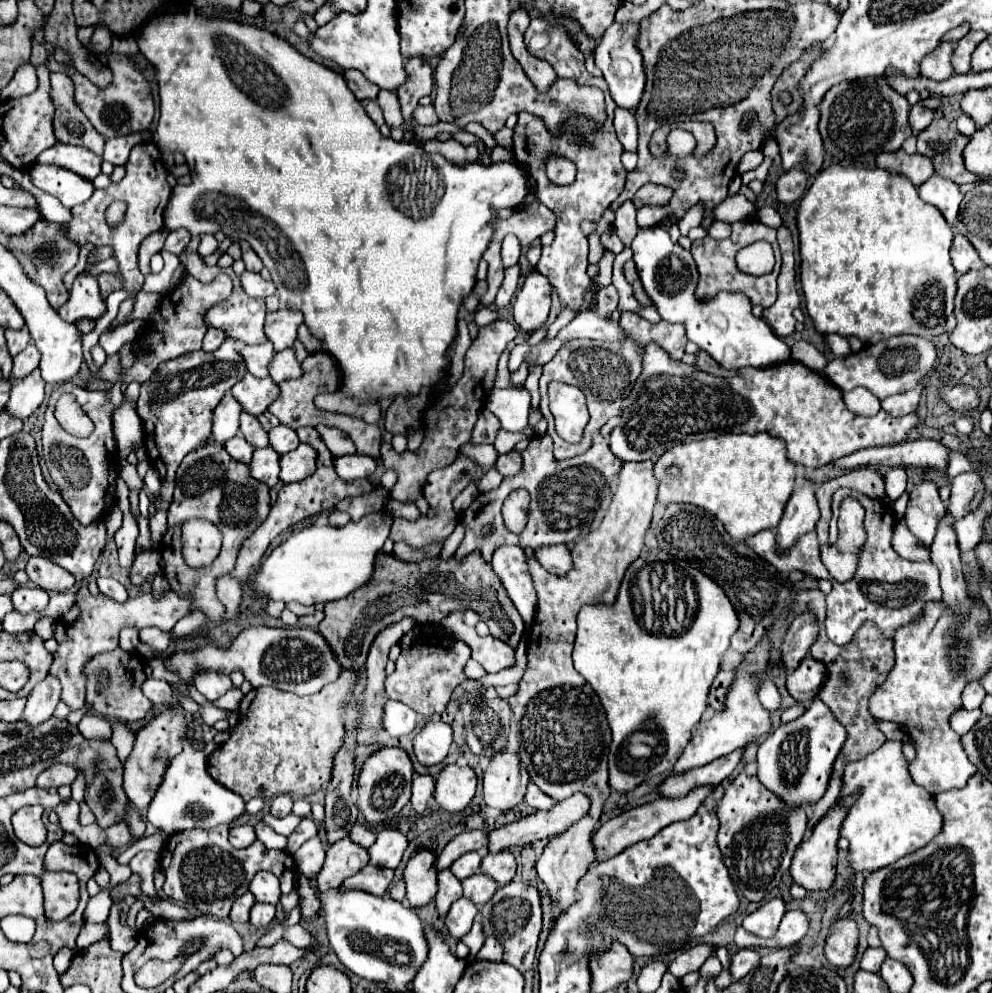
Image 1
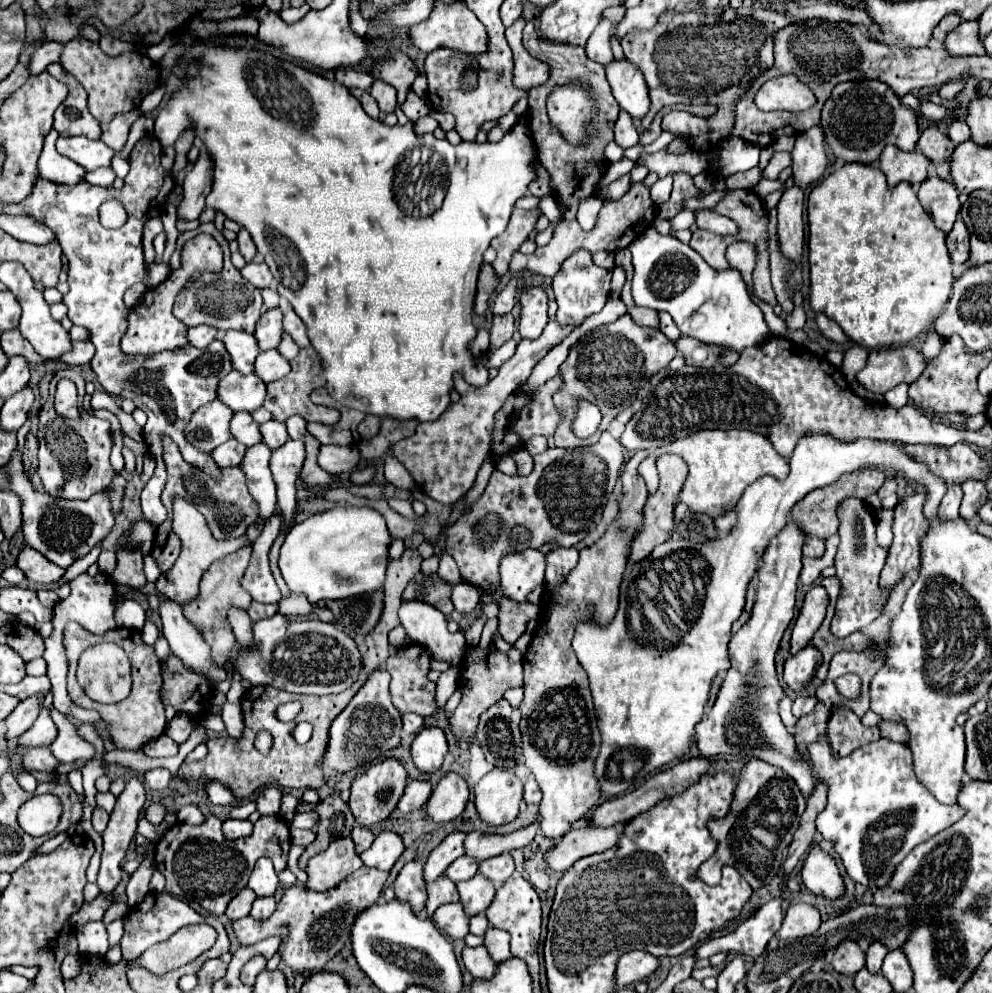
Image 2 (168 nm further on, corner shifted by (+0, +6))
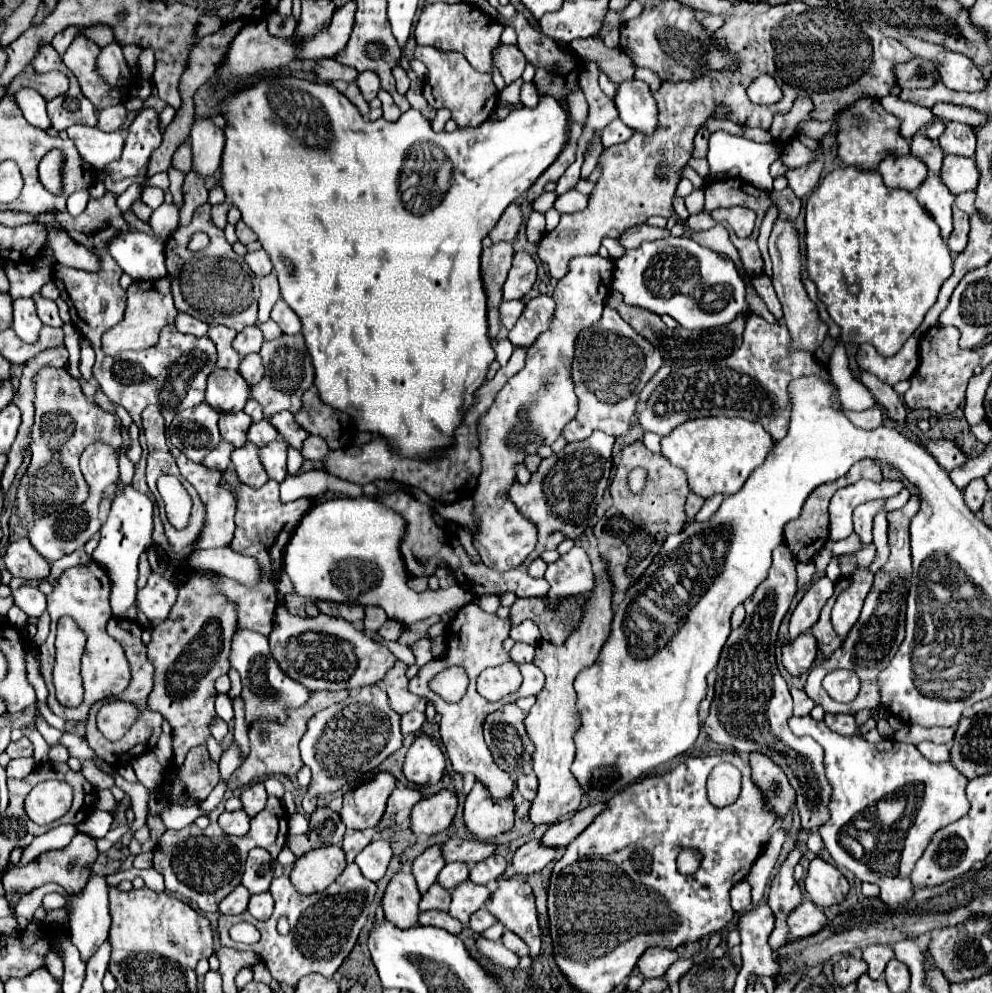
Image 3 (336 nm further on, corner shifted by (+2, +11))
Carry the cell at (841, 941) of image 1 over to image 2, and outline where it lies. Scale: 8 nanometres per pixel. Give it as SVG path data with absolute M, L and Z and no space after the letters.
M845 940L835 948L831 964L835 972L843 976L855 976L855 972L865 968L865 952L859 948L857 942Z

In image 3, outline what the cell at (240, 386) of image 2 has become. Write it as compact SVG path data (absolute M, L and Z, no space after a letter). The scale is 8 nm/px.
M215 369L209 375L205 403L221 411L241 411L251 397L251 385L243 379L239 371L229 369Z

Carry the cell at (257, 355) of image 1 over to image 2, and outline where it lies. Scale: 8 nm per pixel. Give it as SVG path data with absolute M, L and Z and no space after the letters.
M229 330L223 338L223 344L225 344L225 348L231 356L233 370L237 370L241 374L251 374L253 372L253 362L259 354L257 340L253 338L253 334Z

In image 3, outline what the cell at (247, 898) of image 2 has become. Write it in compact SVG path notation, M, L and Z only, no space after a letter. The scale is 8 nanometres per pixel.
M239 885L235 891L231 891L219 905L219 911L225 913L225 915L239 915L247 909L247 903L249 903L249 897L251 893L245 891L243 885Z

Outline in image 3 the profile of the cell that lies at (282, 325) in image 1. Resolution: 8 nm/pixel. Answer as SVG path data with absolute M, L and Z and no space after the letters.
M255 323L253 327L245 327L243 331L237 333L235 341L233 341L233 347L235 351L239 351L239 355L249 355L249 353L257 353L263 345L263 333L259 329L259 323Z

